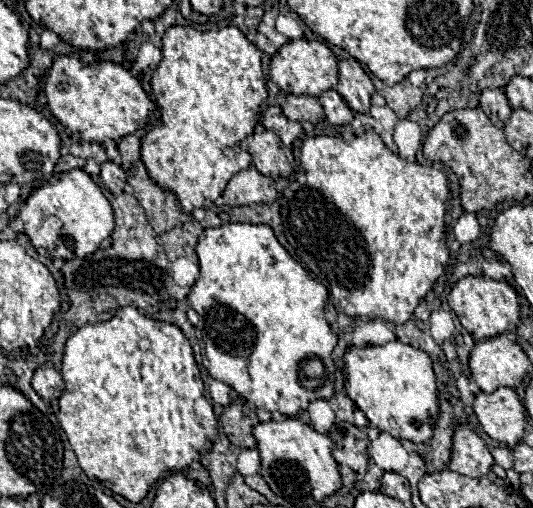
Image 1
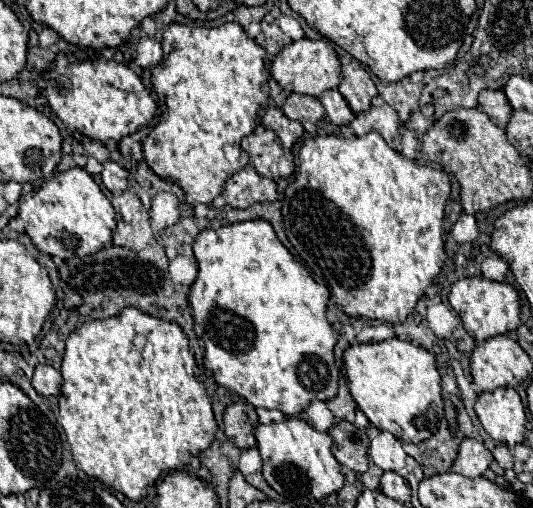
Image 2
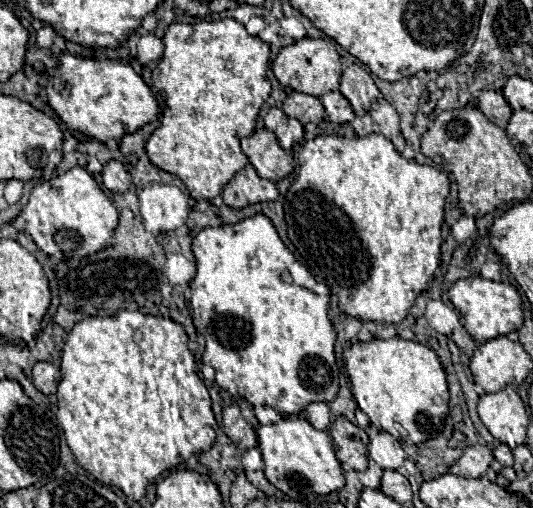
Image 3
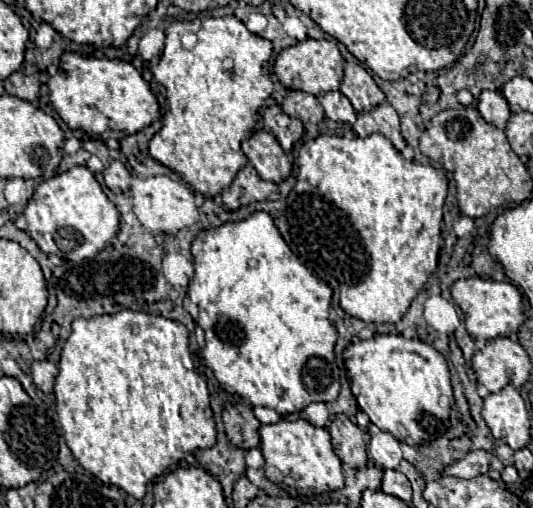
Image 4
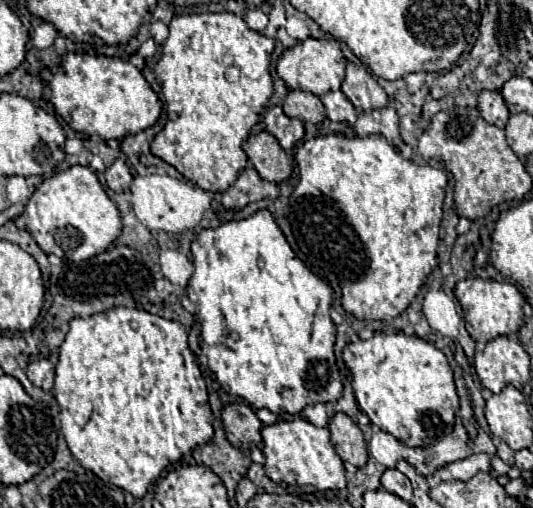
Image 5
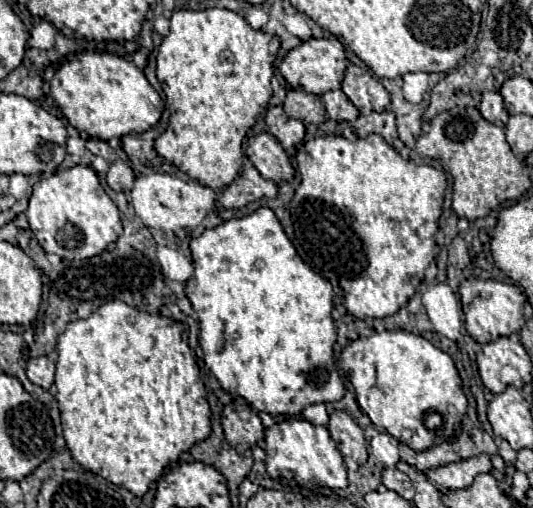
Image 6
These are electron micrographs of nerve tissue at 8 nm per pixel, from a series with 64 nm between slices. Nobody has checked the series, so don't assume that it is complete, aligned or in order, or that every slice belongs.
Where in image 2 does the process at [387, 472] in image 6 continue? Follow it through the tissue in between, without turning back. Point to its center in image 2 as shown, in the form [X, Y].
[394, 486]

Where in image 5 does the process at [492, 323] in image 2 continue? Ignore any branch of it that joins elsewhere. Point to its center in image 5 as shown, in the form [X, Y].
[492, 309]

